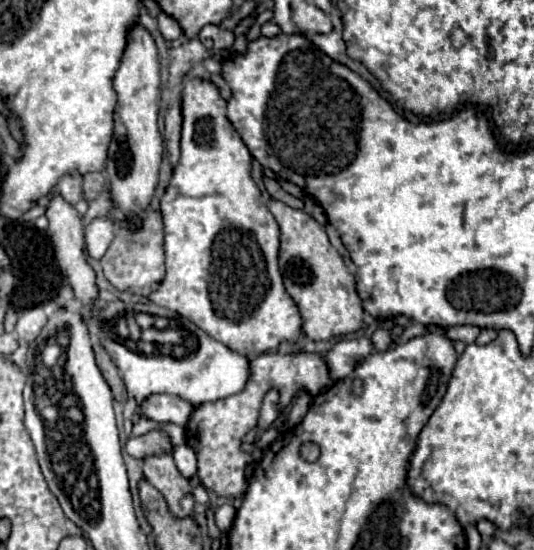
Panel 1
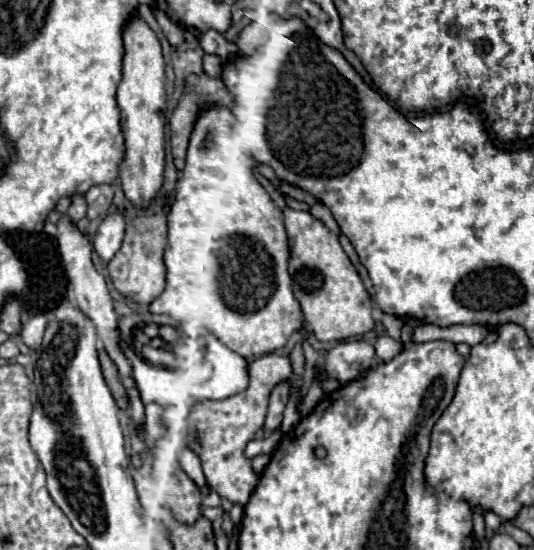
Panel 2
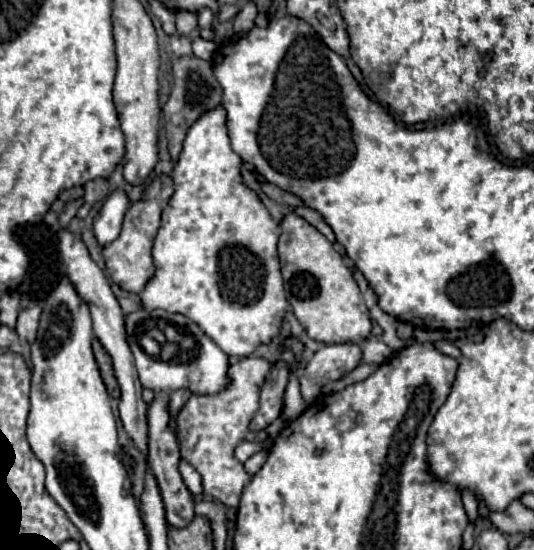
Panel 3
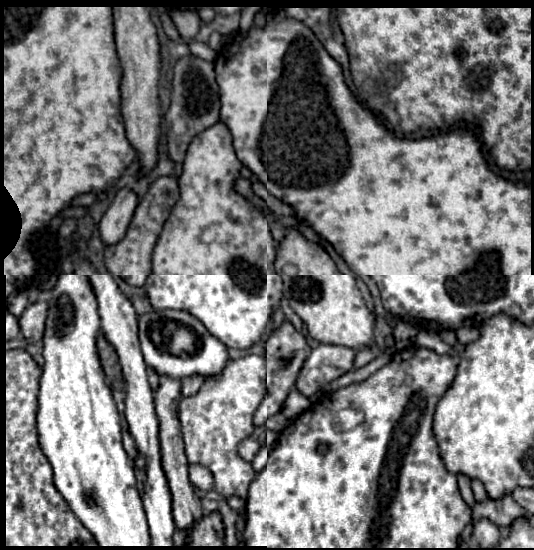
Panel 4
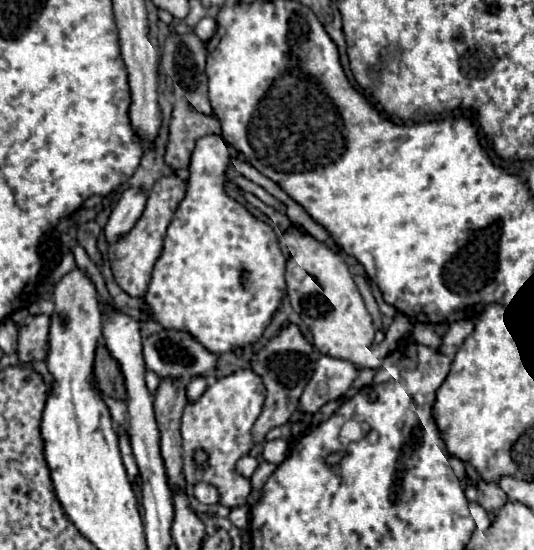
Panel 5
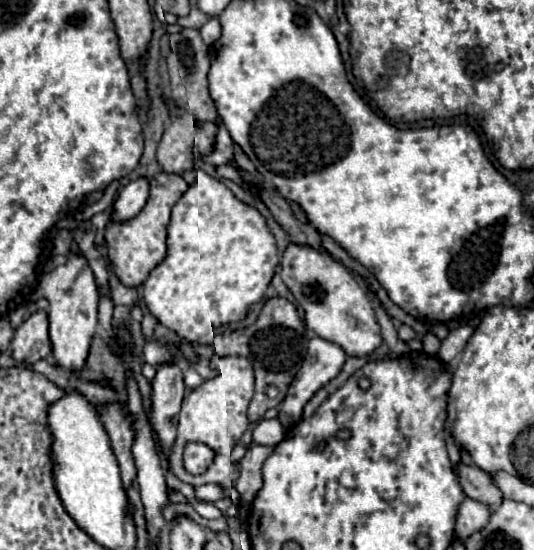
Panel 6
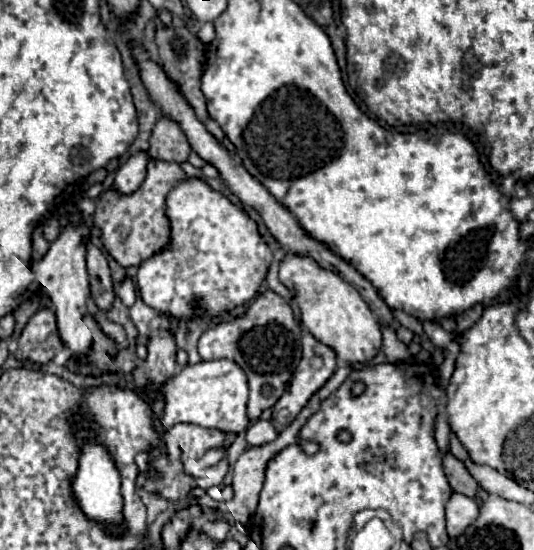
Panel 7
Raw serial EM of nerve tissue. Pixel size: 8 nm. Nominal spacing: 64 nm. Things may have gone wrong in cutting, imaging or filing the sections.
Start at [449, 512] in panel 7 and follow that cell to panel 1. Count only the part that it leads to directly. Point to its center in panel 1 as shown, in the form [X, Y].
[498, 549]

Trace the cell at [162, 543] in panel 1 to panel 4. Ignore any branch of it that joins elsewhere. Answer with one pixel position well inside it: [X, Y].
[208, 540]

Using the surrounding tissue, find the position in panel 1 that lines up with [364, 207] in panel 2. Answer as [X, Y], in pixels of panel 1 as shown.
[357, 207]

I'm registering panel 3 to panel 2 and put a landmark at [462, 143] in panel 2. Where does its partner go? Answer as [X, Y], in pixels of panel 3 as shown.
[467, 152]

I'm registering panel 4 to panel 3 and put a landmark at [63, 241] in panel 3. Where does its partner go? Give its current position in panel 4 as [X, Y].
[66, 247]

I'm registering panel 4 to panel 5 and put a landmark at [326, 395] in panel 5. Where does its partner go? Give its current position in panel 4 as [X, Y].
[319, 383]

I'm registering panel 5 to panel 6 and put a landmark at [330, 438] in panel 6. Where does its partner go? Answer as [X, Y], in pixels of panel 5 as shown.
[338, 456]

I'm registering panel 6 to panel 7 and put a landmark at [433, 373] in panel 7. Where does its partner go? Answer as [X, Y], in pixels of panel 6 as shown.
[438, 372]

